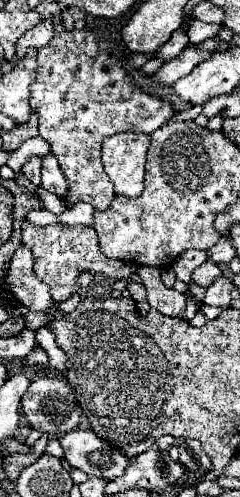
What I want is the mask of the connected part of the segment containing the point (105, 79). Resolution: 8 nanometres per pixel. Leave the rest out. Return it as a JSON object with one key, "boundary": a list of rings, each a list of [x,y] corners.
{"boundary":[[[55,16],[53,40],[49,42],[49,46],[37,50],[37,80],[29,86],[29,90],[31,90],[31,98],[29,98],[31,108],[39,119],[39,136],[49,142],[55,158],[61,164],[61,170],[65,170],[67,184],[69,184],[67,202],[79,202],[79,200],[93,202],[91,196],[99,196],[99,210],[107,210],[113,202],[113,196],[115,196],[113,184],[101,164],[103,138],[113,136],[117,132],[151,134],[173,116],[173,108],[169,102],[149,96],[133,84],[133,80],[125,72],[123,64],[119,60],[111,58],[109,48],[103,42],[95,40],[95,36],[91,36],[85,30],[67,32],[61,26],[57,16]]]}

